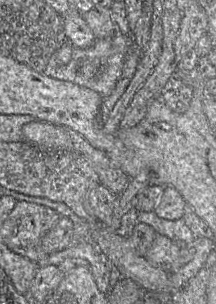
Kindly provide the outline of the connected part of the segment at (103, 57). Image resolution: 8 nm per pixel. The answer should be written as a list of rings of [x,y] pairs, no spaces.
[[[118,31],[110,38],[96,38],[94,44],[88,48],[74,47],[72,59],[67,65],[58,64],[55,52],[43,73],[58,80],[69,81],[90,88],[98,92],[103,98],[106,98],[115,89],[115,85],[122,73],[125,56],[132,43],[131,34],[123,35]]]

